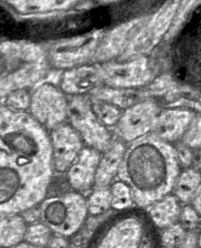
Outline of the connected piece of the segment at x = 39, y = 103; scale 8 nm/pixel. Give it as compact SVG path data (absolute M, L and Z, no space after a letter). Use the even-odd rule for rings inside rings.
M44 80L31 90L28 112L48 131L67 121L67 95L55 80Z

